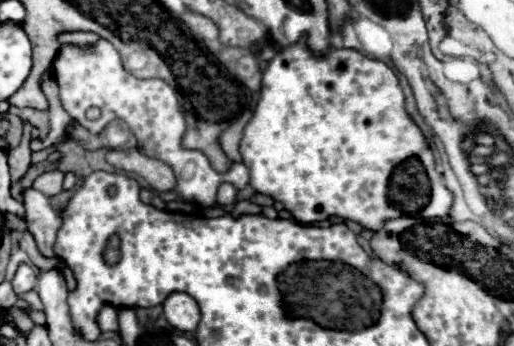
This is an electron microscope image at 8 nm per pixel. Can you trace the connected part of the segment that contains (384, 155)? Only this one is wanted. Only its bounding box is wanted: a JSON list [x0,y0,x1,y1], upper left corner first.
[241,42,435,230]

